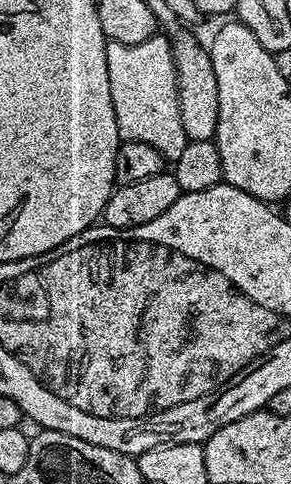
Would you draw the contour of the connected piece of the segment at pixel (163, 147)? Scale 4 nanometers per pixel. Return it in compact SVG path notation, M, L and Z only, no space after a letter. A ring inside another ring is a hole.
M158 33L144 43L110 41L106 47L105 66L109 68L110 95L113 96L120 140L143 142L157 150L164 160L175 162L185 151L188 140L181 124L176 65L170 40Z

